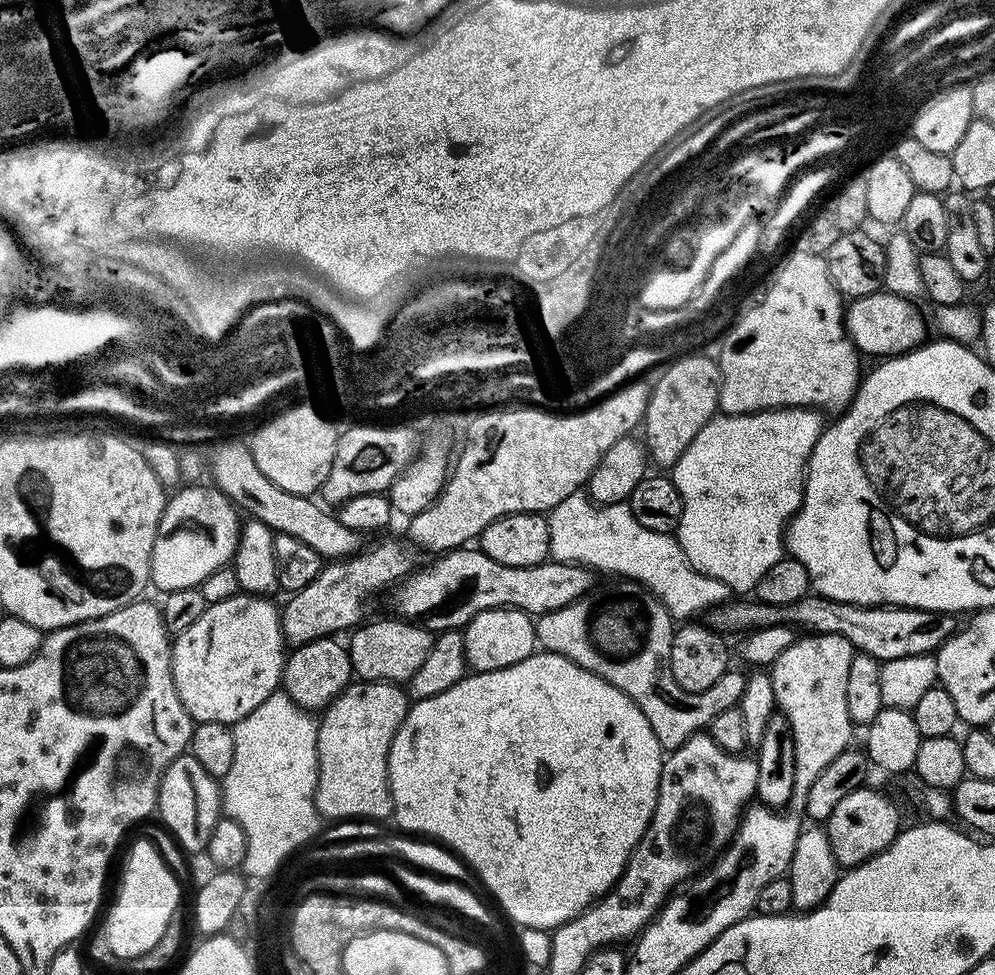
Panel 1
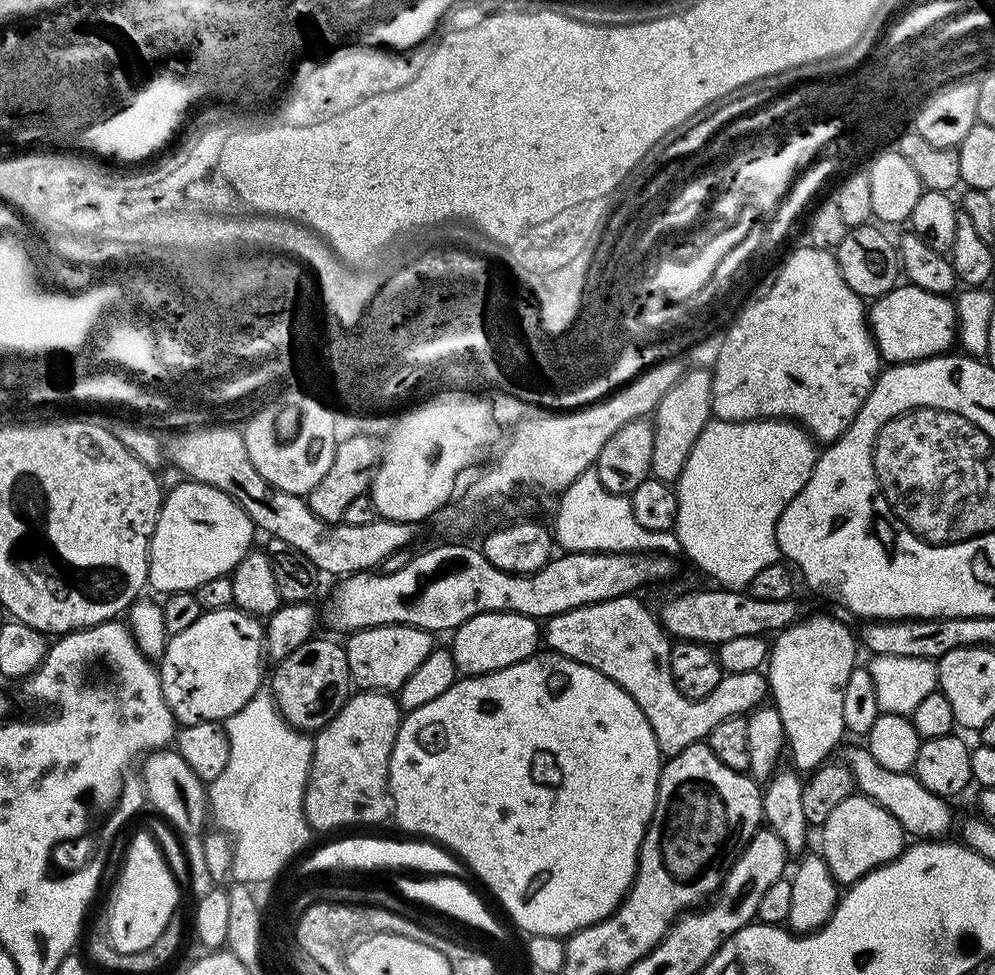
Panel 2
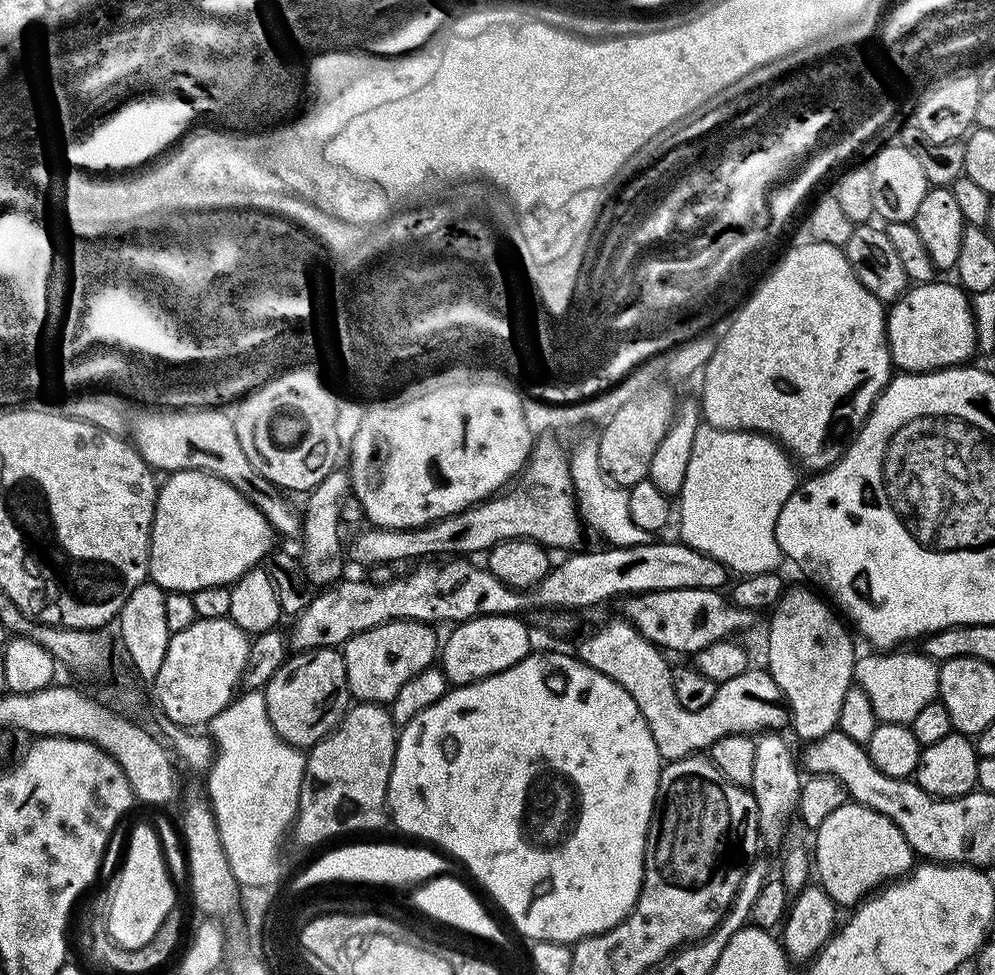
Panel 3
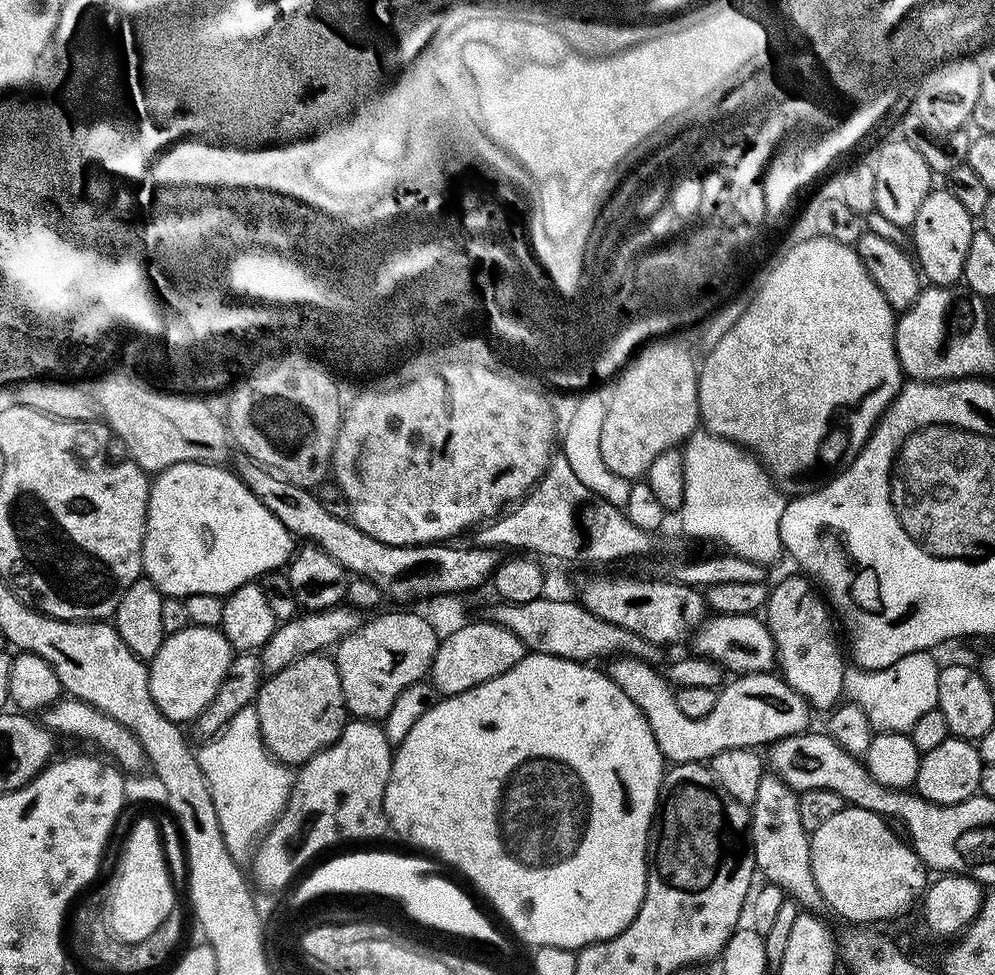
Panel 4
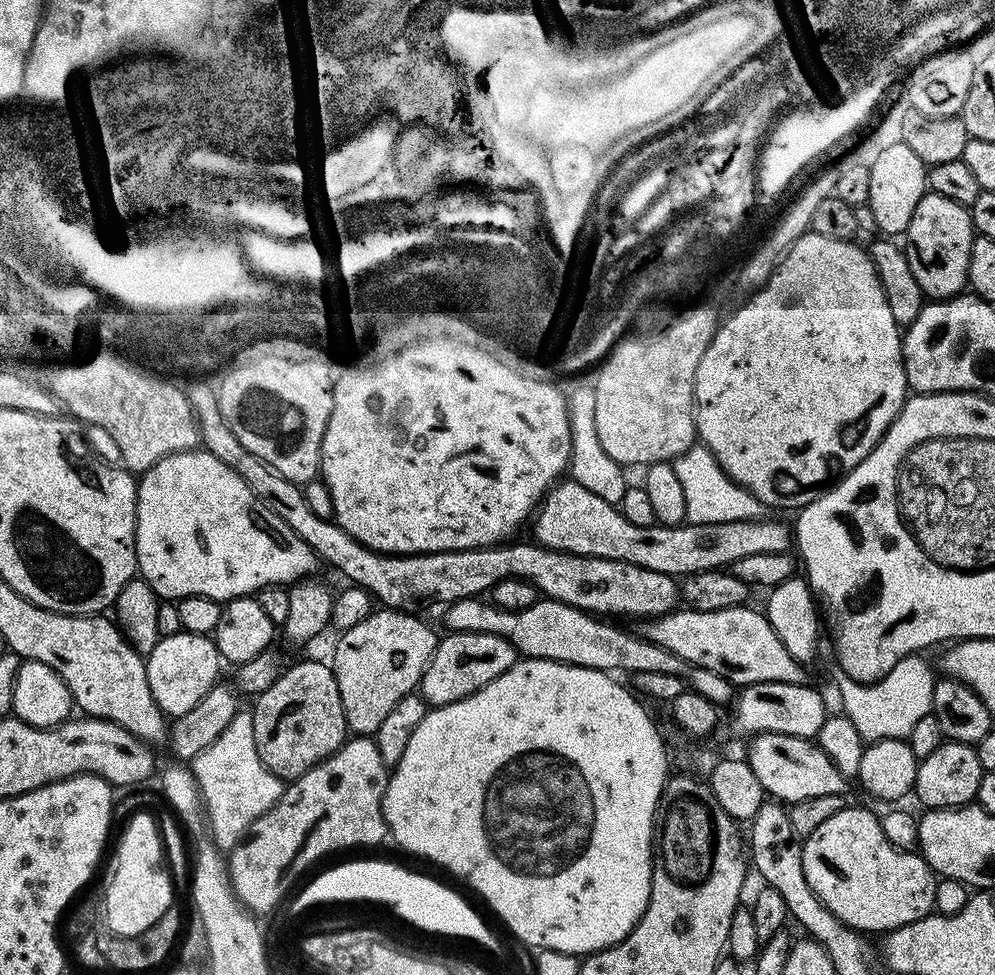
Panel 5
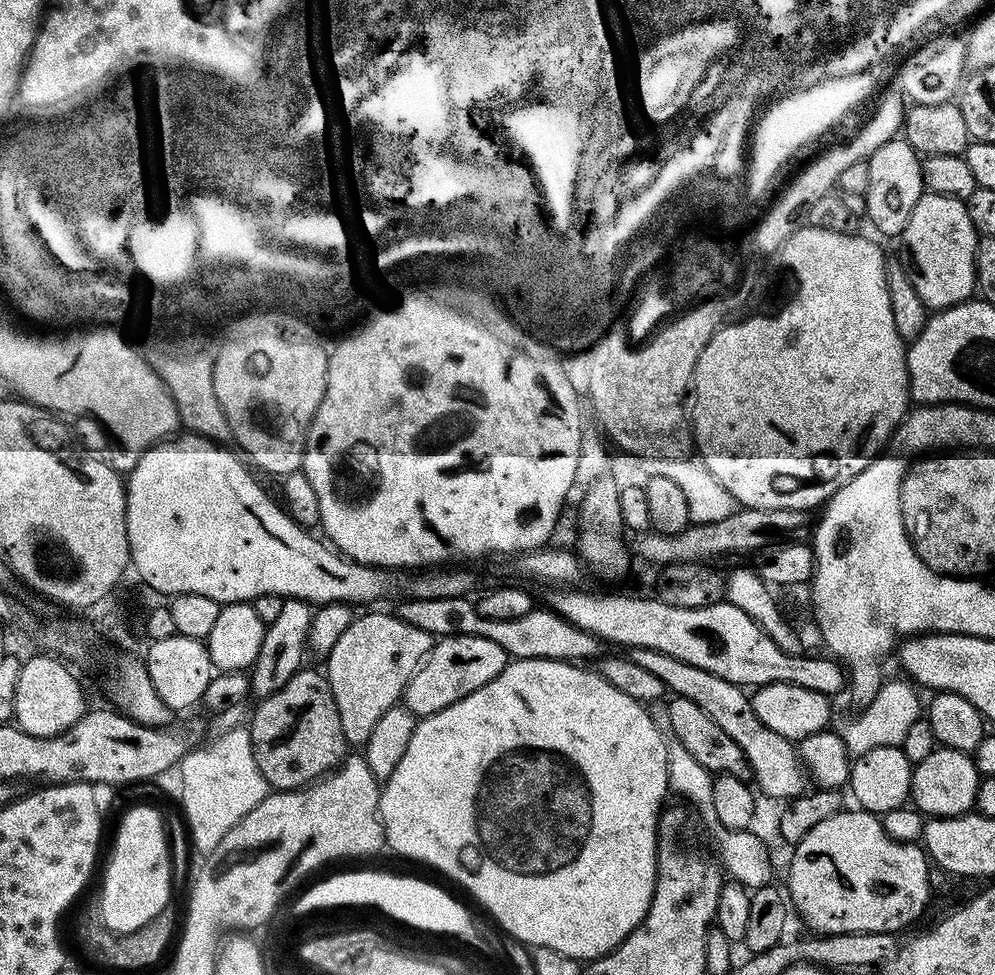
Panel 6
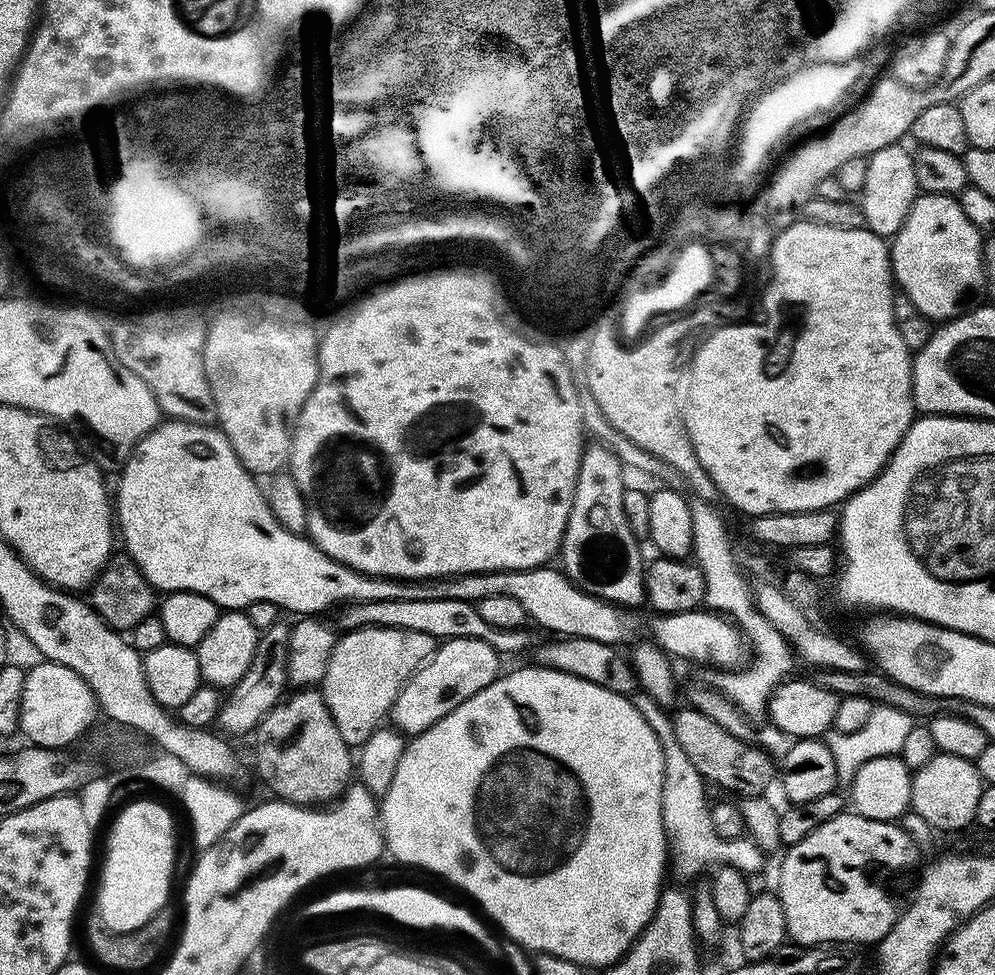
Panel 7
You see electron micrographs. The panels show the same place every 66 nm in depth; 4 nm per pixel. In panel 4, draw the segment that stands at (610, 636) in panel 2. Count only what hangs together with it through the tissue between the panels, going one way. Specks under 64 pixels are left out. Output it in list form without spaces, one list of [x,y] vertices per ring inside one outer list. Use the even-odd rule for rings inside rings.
[[[621,656],[609,664],[612,665],[606,668],[606,675],[622,689],[630,702],[634,702],[634,706],[638,706],[654,734],[654,742],[658,742],[658,750],[665,761],[672,764],[708,762],[720,751],[731,748],[756,750],[760,748],[759,744],[771,746],[777,740],[797,736],[810,728],[808,701],[772,672],[755,672],[749,676],[740,674],[729,679],[719,689],[710,714],[702,718],[686,718],[686,714],[678,710],[675,691],[653,665],[633,656]]]

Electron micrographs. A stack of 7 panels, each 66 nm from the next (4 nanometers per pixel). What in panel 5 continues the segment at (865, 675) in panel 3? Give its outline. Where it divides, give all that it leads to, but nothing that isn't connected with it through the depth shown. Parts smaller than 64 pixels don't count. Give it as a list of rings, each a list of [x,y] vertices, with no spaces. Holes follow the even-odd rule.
[[[913,654],[902,658],[886,678],[873,684],[854,682],[845,672],[837,671],[836,688],[840,691],[840,704],[843,715],[854,722],[854,730],[866,742],[878,740],[907,740],[914,725],[930,715],[932,711],[932,689],[937,677],[932,676],[932,668],[924,661],[925,657]]]

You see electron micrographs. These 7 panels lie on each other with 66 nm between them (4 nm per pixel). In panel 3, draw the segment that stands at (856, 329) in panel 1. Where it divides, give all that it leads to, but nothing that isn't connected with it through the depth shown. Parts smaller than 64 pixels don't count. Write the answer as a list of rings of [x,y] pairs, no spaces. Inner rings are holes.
[[[956,282],[938,283],[917,283],[909,287],[887,309],[888,349],[893,365],[901,373],[937,372],[939,368],[964,366],[972,355],[977,355],[976,319],[969,293]]]

